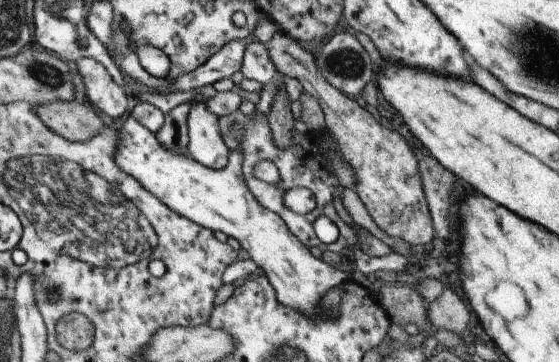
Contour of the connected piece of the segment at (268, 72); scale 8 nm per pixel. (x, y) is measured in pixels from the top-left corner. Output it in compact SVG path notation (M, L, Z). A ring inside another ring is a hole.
M253 42L245 47L241 72L245 79L254 79L262 84L267 84L276 78L274 64L262 42Z

